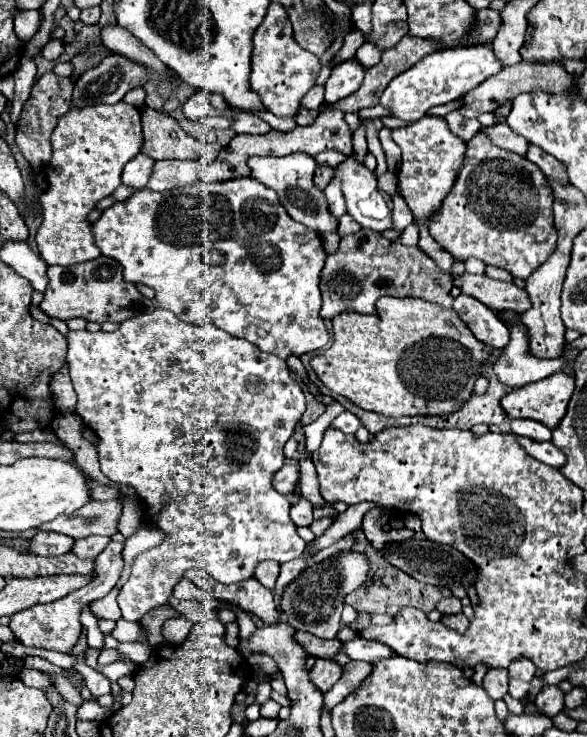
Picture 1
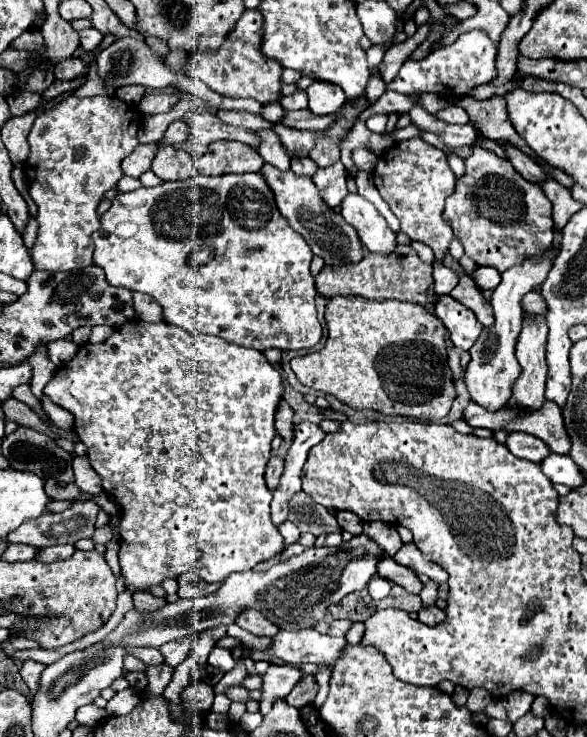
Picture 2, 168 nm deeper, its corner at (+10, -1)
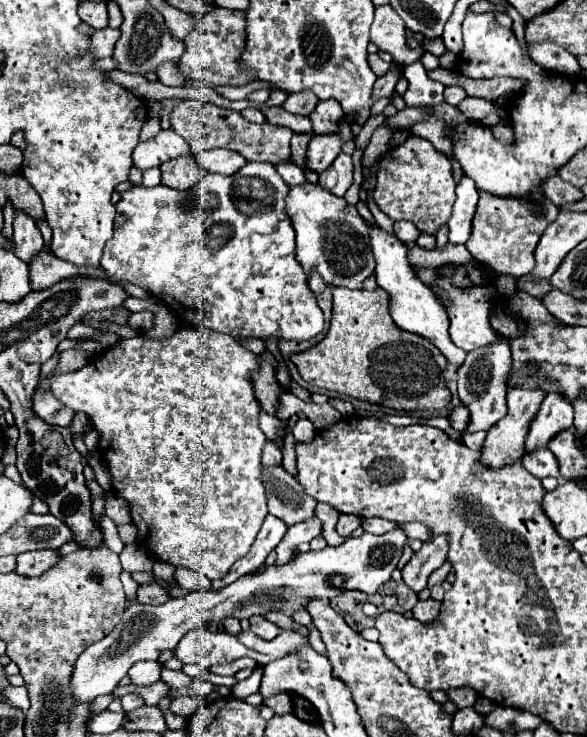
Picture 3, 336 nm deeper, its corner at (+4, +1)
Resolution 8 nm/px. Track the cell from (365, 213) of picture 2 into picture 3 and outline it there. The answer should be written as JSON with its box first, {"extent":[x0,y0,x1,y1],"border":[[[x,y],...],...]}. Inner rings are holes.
{"extent":[368,223,466,365],"border":[[[376,223],[368,225],[370,229],[370,243],[372,243],[372,253],[376,259],[376,281],[378,285],[390,293],[390,309],[392,309],[392,319],[396,319],[396,325],[404,331],[412,331],[418,335],[424,335],[426,339],[432,339],[432,343],[446,355],[448,363],[452,365],[462,365],[466,359],[466,351],[456,347],[450,341],[448,335],[448,315],[446,311],[438,305],[434,293],[422,285],[418,277],[414,277],[414,271],[406,259],[406,243],[402,243],[394,233],[384,231]]]}

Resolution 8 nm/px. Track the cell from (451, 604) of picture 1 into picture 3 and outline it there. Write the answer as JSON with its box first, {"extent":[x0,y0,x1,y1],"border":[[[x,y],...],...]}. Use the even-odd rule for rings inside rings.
{"extent":[428,563,452,589],"border":[[[444,563],[442,567],[438,567],[438,569],[430,575],[430,579],[428,579],[428,589],[434,587],[434,585],[440,585],[440,583],[446,579],[446,575],[450,573],[450,569],[452,569],[450,563]]]}

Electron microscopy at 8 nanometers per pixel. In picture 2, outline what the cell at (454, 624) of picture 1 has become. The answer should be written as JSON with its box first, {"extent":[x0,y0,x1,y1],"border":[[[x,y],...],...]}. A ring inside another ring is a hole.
{"extent":[418,605,446,625],"border":[[[436,605],[422,607],[418,611],[418,621],[422,621],[424,625],[438,625],[442,619],[446,619],[446,613],[442,609],[438,609]]]}

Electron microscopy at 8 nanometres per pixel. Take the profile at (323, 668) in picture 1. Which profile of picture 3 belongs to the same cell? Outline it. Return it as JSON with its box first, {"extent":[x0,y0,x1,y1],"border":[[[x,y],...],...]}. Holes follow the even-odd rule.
{"extent":[264,693,292,713],"border":[[[280,693],[280,695],[274,695],[268,701],[264,701],[264,705],[268,705],[274,713],[288,713],[288,711],[292,711],[292,697],[286,693]]]}

